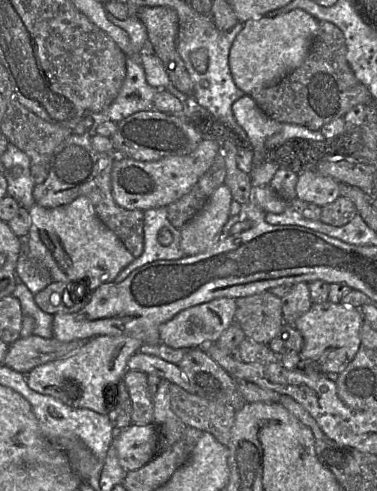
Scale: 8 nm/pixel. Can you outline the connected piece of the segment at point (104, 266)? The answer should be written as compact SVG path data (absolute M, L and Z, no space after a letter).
M79 196L70 204L56 208L34 204L28 211L32 224L23 240L24 251L49 270L53 282L74 283L73 290L79 292L80 299L83 296L85 299L101 284L114 282L117 275L135 259L119 237L98 218L93 203L86 196Z

